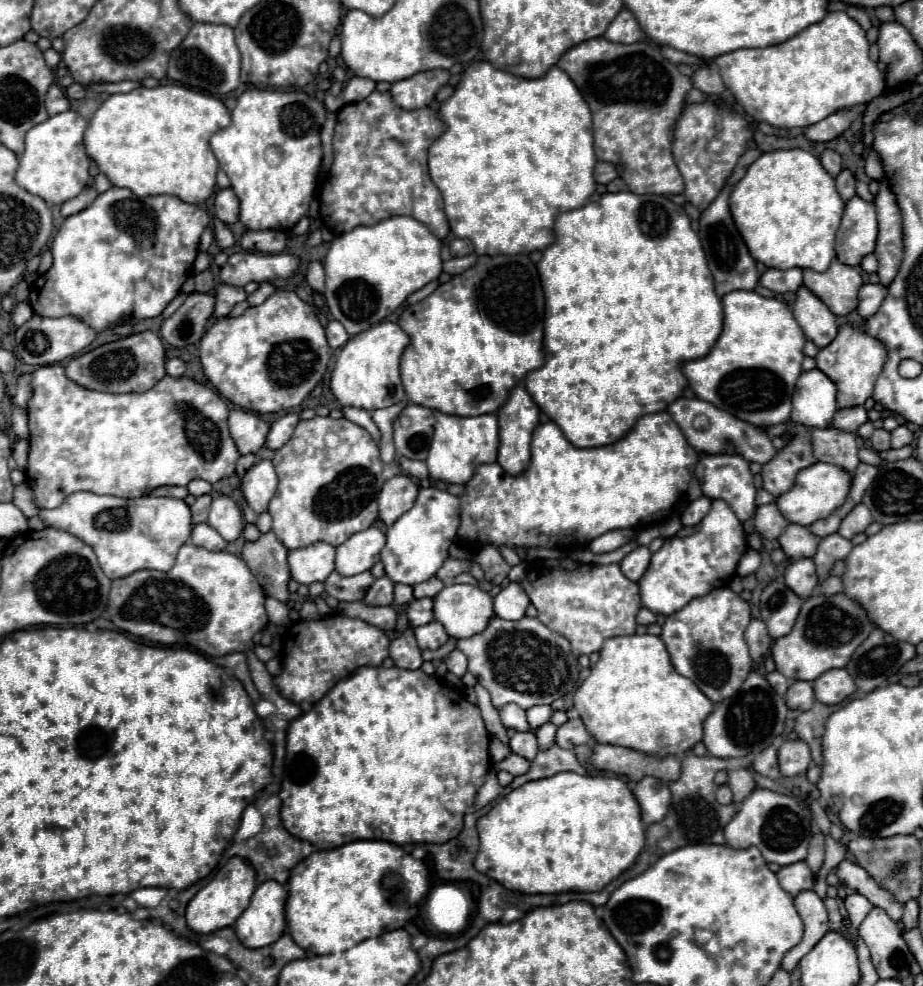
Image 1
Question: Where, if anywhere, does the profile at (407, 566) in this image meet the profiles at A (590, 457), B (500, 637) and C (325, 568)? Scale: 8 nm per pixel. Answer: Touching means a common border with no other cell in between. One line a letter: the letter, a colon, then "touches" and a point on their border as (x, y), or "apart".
A: touches (459, 517)
B: apart
C: apart

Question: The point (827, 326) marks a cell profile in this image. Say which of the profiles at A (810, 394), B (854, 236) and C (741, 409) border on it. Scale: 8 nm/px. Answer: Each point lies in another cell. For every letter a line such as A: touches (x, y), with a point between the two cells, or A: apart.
A: apart
B: apart
C: touches (798, 323)

